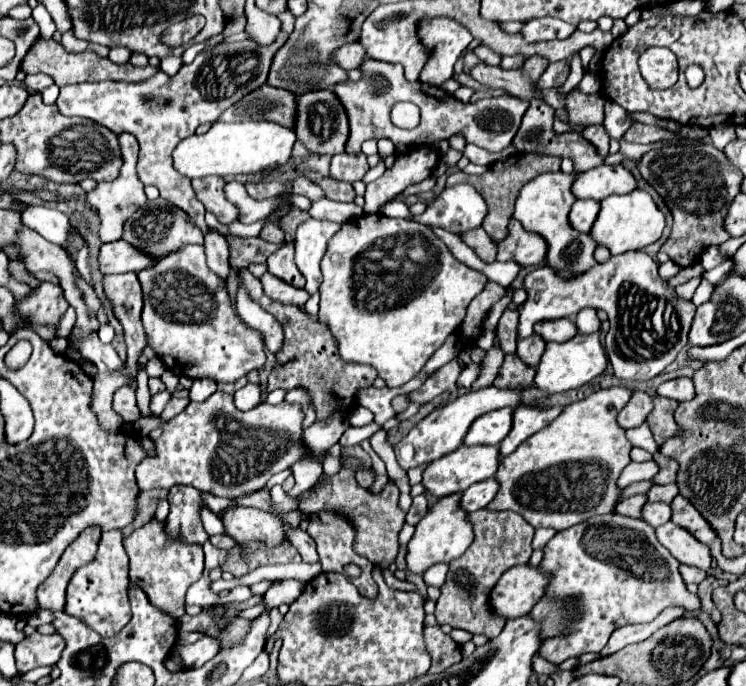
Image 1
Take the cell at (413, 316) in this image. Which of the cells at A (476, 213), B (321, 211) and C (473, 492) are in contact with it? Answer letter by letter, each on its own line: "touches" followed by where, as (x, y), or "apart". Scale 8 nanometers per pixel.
A: touches (420, 222)
B: touches (353, 220)
C: apart

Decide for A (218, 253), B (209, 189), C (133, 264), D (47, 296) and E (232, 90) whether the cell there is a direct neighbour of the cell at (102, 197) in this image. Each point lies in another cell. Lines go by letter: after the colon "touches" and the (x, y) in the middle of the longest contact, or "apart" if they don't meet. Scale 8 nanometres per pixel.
A: apart
B: apart
C: touches (111, 241)
D: apart
E: touches (137, 154)

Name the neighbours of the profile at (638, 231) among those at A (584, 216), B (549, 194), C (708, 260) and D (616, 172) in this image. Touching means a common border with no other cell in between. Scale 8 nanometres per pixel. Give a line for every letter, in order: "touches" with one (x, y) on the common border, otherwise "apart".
A: touches (596, 216)
B: touches (593, 238)
C: apart
D: touches (619, 193)

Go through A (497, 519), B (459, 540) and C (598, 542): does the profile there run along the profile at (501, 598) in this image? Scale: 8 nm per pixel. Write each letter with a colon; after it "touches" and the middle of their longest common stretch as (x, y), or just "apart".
A: touches (494, 586)
B: apart
C: touches (550, 580)

